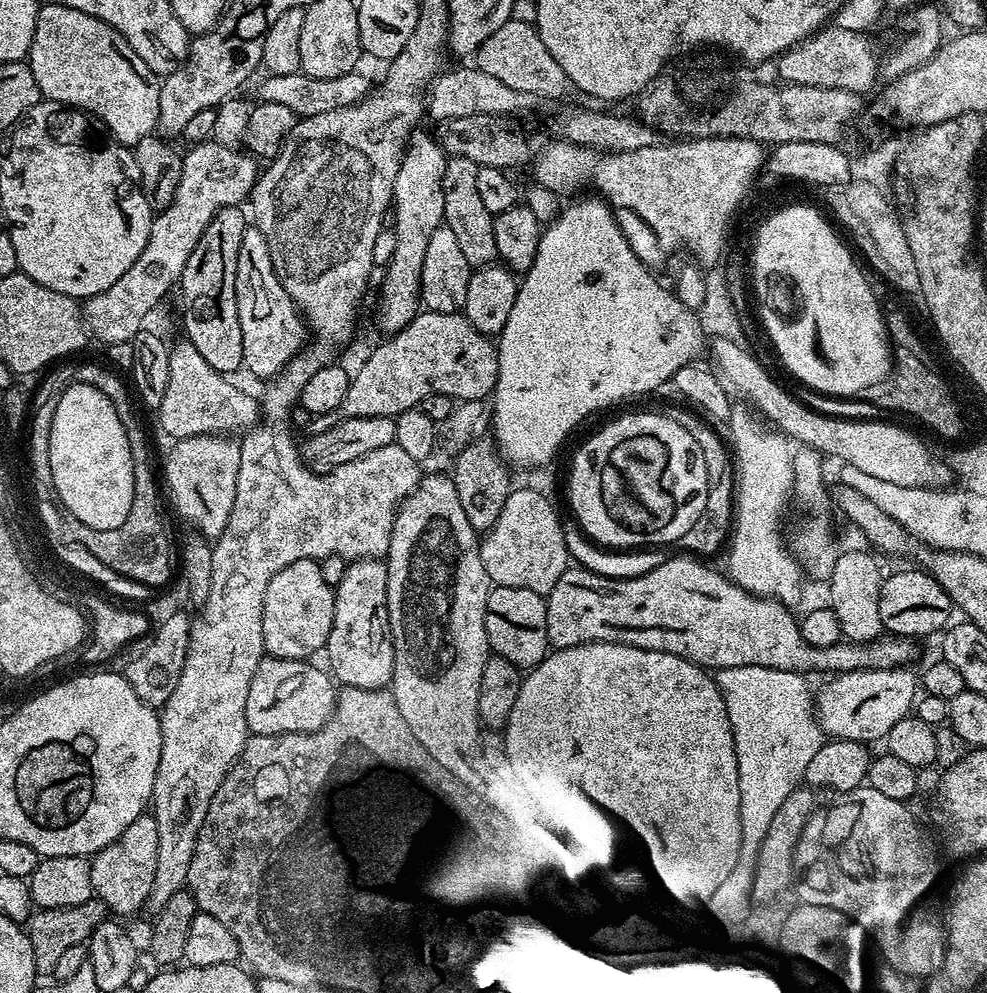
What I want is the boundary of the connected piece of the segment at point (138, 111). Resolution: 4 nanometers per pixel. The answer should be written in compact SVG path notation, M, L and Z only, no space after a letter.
M45 3L38 14L34 42L26 63L38 82L41 97L67 104L70 108L79 108L89 116L96 117L121 144L134 146L157 131L160 80L150 66L146 66L146 62L134 54L130 42L126 42L126 38L122 38L122 34L118 34L106 22L90 14L82 14L82 10L70 10L70 6Z

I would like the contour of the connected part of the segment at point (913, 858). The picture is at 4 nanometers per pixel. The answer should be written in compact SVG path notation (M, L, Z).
M867 786L856 788L837 800L840 801L836 804L836 816L813 814L798 838L793 862L798 884L800 882L799 899L805 904L838 910L862 926L862 930L874 941L878 952L880 947L884 955L881 957L901 977L939 973L944 966L945 933L941 929L939 932L932 924L904 928L904 919L911 914L912 907L931 890L936 880L936 856L915 814L908 809L909 805L905 801L886 798L886 794Z

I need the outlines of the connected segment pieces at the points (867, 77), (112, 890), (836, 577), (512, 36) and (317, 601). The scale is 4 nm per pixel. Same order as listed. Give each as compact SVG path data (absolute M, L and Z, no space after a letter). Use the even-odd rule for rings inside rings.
M825 26L775 57L776 72L785 85L830 87L867 94L876 84L876 75L879 77L882 72L882 56L876 53L876 44L870 37L868 32Z
M155 815L134 818L126 830L110 846L91 857L90 882L95 899L100 900L117 917L132 916L147 905L150 886L154 882L154 862L158 862L158 826Z
M868 550L841 551L838 562L834 562L834 570L826 581L827 603L834 610L834 614L838 614L840 635L845 641L854 644L865 644L871 640L877 640L884 632L882 614L878 614L882 571L880 572L879 566L876 565L875 558L877 559Z
M519 18L507 20L482 46L477 50L474 57L475 67L481 68L490 78L498 78L505 86L511 86L514 90L526 90L526 94L538 94L541 98L548 96L556 100L570 92L568 75L558 62L554 62L554 54L546 50L542 38L538 35L535 27Z
M299 560L290 562L274 578L270 578L270 586L266 586L266 594L262 598L262 638L264 650L269 657L277 660L308 660L311 652L316 652L327 645L330 630L334 626L334 602L336 594L333 585L322 578L319 560Z

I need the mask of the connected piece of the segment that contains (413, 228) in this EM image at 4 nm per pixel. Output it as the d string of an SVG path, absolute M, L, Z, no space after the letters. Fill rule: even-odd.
M417 130L404 149L404 157L398 166L398 178L394 178L392 204L396 208L396 245L380 284L380 301L376 304L376 324L384 334L400 332L421 311L420 271L426 258L426 242L430 234L444 224L444 199L442 178L446 174L449 157L436 143L431 131Z

